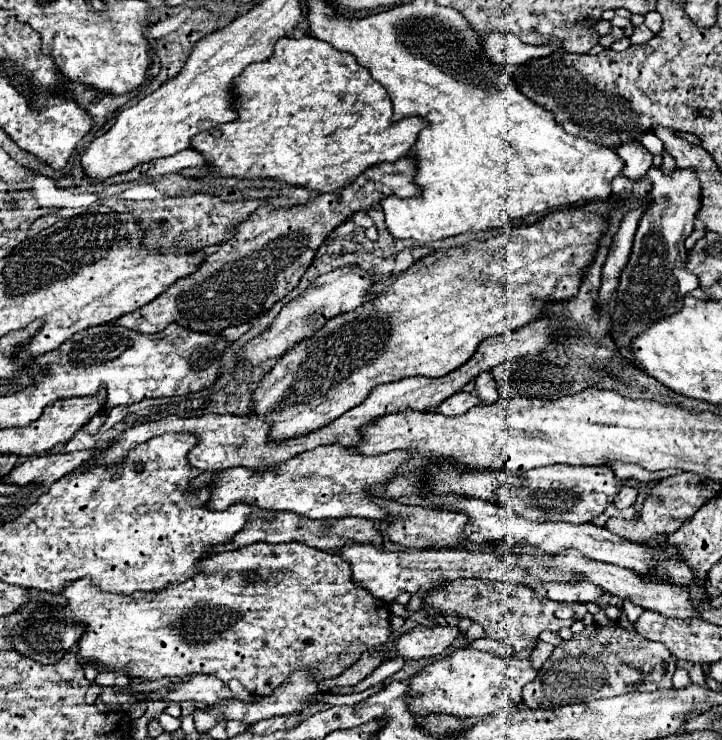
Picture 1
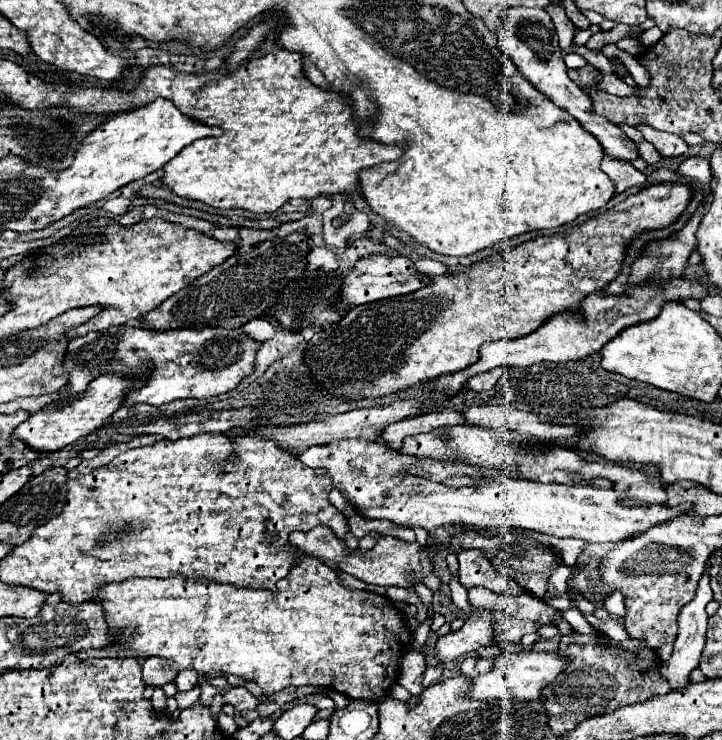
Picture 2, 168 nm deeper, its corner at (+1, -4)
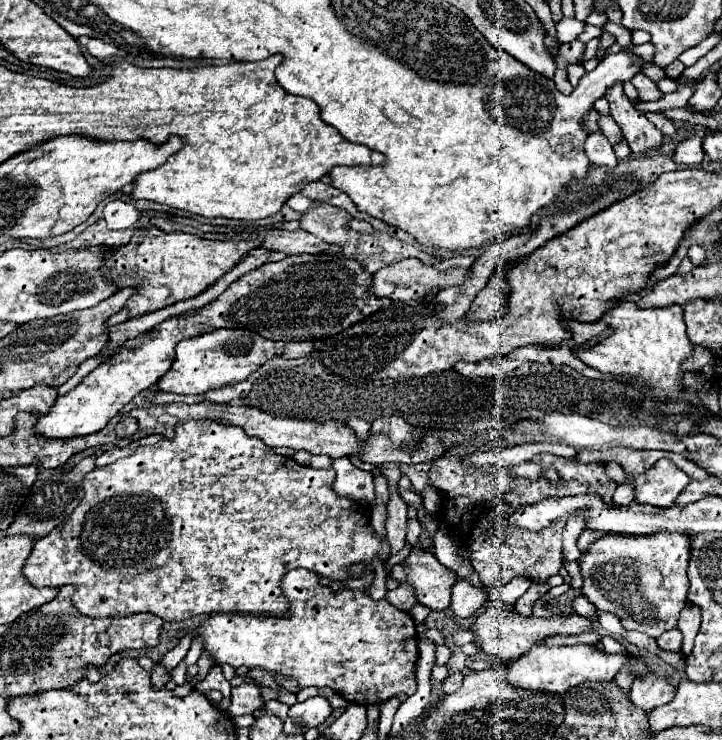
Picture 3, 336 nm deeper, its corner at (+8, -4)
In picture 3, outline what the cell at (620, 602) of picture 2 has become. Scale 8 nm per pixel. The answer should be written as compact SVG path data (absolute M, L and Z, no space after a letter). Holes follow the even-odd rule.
M576 596L576 598L572 600L570 608L572 608L574 612L578 612L578 614L590 618L590 620L594 620L594 612L596 612L596 608L594 608L594 604L592 604L586 596Z

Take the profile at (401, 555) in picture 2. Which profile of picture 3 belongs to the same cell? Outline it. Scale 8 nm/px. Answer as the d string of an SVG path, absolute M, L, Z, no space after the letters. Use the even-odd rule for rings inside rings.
M410 552L404 562L408 584L416 590L416 600L430 610L444 612L450 608L452 584L458 576L454 570L442 566L432 552Z

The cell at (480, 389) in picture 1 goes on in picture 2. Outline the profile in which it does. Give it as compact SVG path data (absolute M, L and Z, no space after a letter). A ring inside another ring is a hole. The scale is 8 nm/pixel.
M495 368L495 370L489 370L485 374L479 374L479 376L473 376L469 378L469 388L475 390L475 392L483 392L483 390L491 390L495 386L495 382L503 376L505 368Z

